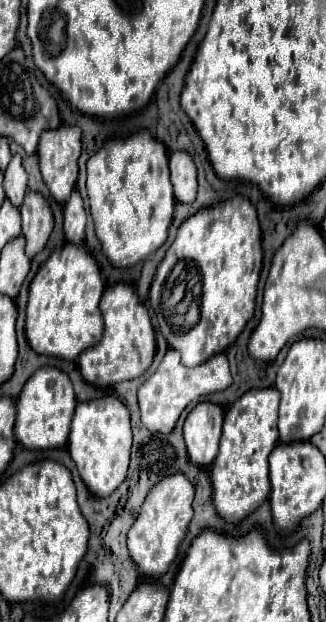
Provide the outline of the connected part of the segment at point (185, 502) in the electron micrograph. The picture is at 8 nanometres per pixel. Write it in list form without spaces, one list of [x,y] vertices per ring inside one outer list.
[[[173,474],[173,476],[163,478],[163,482],[155,484],[151,494],[143,502],[139,516],[127,534],[129,554],[131,554],[133,562],[137,564],[137,570],[143,576],[159,578],[169,570],[169,566],[175,560],[177,550],[189,530],[189,522],[193,516],[193,508],[191,508],[193,494],[195,494],[195,490],[193,490],[191,482],[183,474]]]

